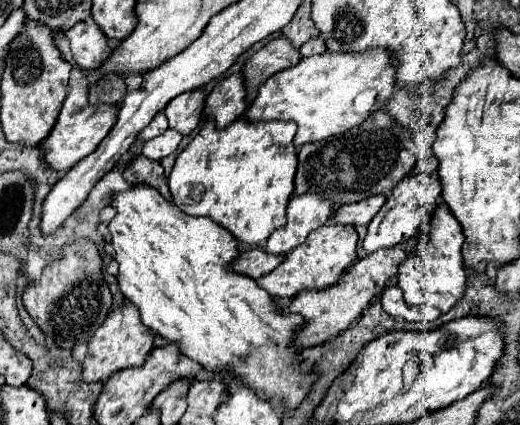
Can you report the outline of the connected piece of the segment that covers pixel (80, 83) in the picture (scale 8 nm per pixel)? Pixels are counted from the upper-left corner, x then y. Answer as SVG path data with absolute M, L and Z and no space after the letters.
M52 32L52 38L54 38L54 44L56 48L60 50L62 58L66 62L72 64L72 74L70 74L70 92L64 100L64 106L62 106L62 112L58 116L58 122L56 126L52 128L50 136L42 142L42 150L44 150L44 156L46 156L46 162L58 170L62 174L68 172L76 162L80 162L82 158L86 158L88 154L92 154L98 144L104 140L104 136L112 130L112 126L116 124L116 118L118 118L118 106L92 106L88 100L86 100L86 94L88 94L88 86L86 86L86 76L80 68L76 68L76 64L72 62L72 54L68 50L68 40L64 38L64 32Z

